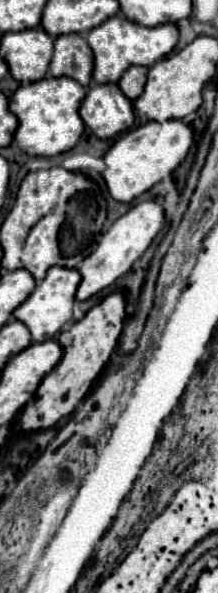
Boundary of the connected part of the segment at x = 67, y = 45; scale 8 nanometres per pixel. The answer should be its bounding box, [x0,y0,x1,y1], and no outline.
[50,34,92,86]

